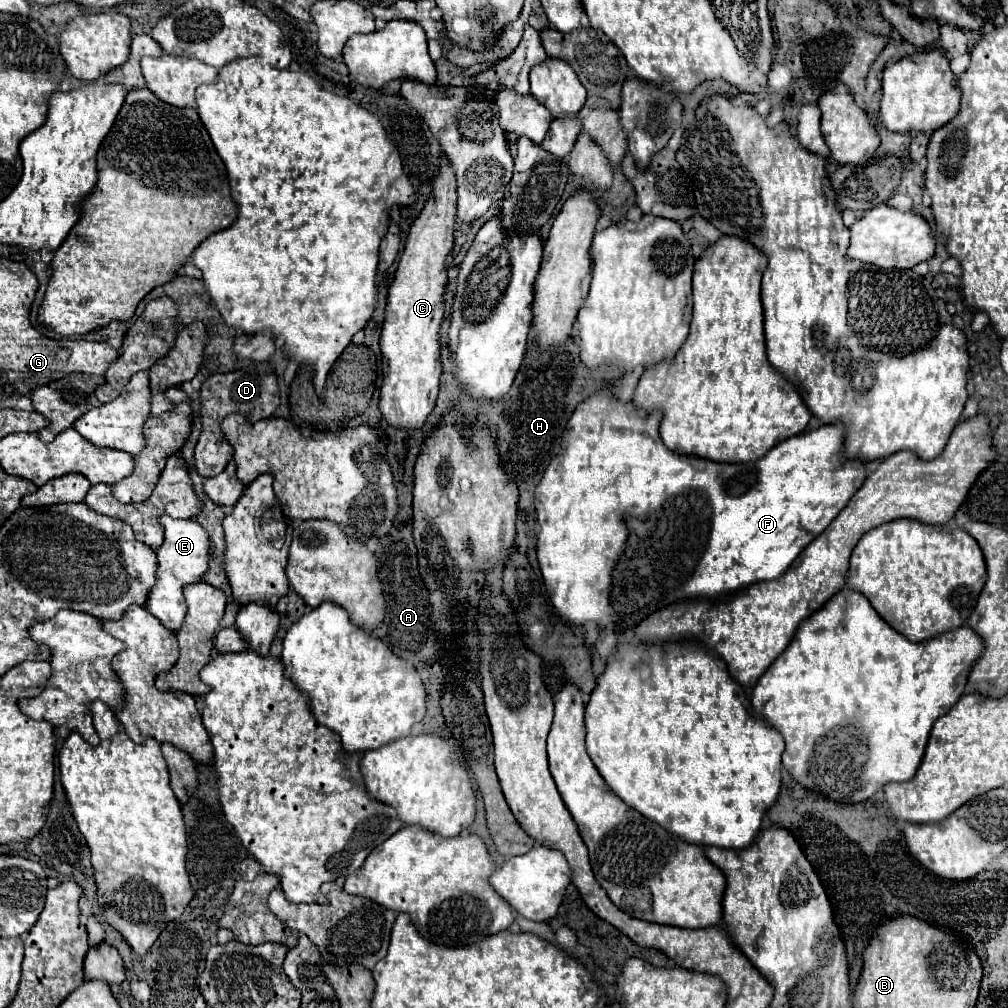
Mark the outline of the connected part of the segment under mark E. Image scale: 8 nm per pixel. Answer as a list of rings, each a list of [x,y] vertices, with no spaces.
[[[162,516],[160,524],[164,526],[164,544],[156,550],[158,580],[148,594],[146,610],[152,612],[170,632],[178,632],[186,616],[184,586],[202,582],[212,560],[212,542],[208,532],[196,520],[174,520],[170,516]]]

